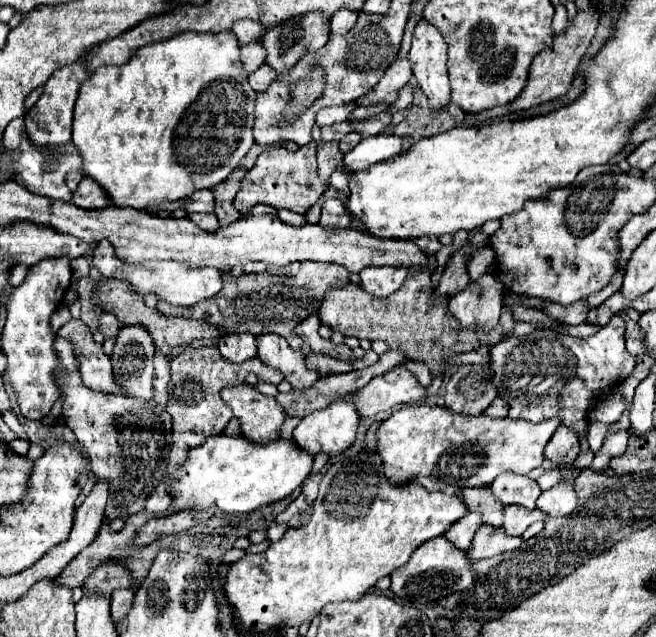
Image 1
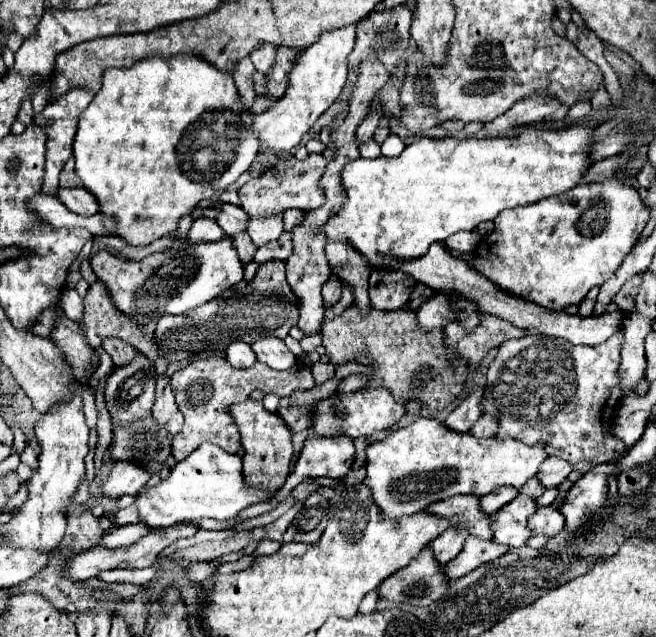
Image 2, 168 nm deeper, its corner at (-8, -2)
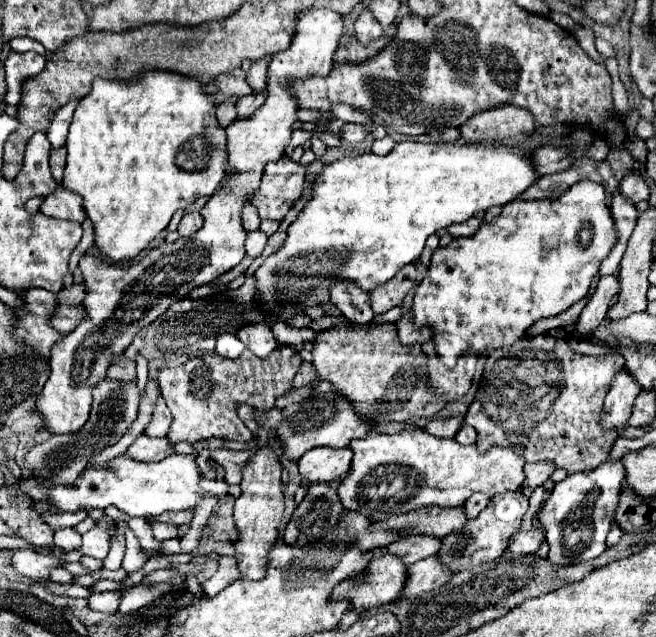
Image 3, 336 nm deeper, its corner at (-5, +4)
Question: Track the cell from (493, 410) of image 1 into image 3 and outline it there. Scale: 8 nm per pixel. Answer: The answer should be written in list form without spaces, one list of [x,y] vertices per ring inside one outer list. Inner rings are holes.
[[[463,424],[463,428],[461,428],[461,430],[457,432],[457,436],[455,436],[455,440],[457,440],[459,444],[473,444],[475,438],[477,438],[477,432],[475,432],[471,426],[467,426],[467,424]]]

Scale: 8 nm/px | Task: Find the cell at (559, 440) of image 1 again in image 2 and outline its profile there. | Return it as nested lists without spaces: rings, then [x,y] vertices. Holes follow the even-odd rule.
[[[548,456],[544,460],[544,464],[540,466],[540,472],[538,472],[538,478],[540,482],[546,486],[546,488],[552,488],[552,486],[560,486],[568,474],[572,472],[572,464],[570,462],[564,462],[562,458],[554,458],[554,456]]]

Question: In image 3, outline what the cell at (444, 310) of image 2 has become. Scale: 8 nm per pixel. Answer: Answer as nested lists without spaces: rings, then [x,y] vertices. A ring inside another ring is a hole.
[[[411,314],[403,316],[399,322],[397,322],[397,334],[399,334],[399,340],[401,344],[405,346],[415,346],[415,344],[425,344],[431,340],[433,332],[429,328],[421,328],[417,330],[413,320],[411,320]]]

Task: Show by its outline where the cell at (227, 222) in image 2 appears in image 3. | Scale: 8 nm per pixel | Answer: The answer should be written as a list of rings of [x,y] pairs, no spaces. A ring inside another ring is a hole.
[[[247,204],[243,208],[243,226],[245,226],[245,230],[253,232],[253,230],[259,228],[259,224],[261,224],[261,218],[257,216],[257,208],[253,208],[253,204]]]

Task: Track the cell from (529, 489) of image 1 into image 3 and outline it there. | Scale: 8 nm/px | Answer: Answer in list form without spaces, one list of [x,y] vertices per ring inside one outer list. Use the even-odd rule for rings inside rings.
[[[473,494],[467,502],[465,502],[465,516],[467,518],[475,518],[489,502],[489,496],[485,494]]]

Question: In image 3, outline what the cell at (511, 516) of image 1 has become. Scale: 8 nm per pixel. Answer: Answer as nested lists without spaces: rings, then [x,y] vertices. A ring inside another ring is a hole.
[[[505,492],[501,496],[493,496],[493,500],[489,500],[487,508],[477,518],[469,520],[465,524],[465,528],[451,532],[449,536],[443,538],[437,558],[453,574],[457,574],[461,570],[469,570],[481,562],[485,564],[487,560],[499,558],[507,550],[511,536],[515,536],[519,532],[519,526],[521,526],[521,520],[523,520],[527,508],[529,508],[529,502],[521,492]]]

